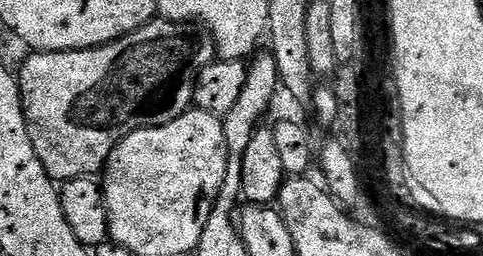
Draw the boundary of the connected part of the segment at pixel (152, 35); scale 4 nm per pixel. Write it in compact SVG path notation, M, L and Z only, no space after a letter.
M154 17L139 29L135 29L115 41L104 43L98 47L88 47L82 51L38 51L30 54L30 59L22 65L21 71L19 70L21 104L25 110L25 120L27 121L27 129L31 137L31 145L35 149L35 153L39 157L39 161L50 179L54 181L66 181L85 176L96 176L104 168L105 162L109 160L117 144L121 140L126 139L132 131L137 131L141 127L167 125L167 121L175 121L175 117L179 117L184 111L190 110L193 107L195 81L203 68L207 64L214 62L216 55L217 47L213 43L212 35L208 33L202 34L196 26L189 23L172 23L170 19L160 17Z

